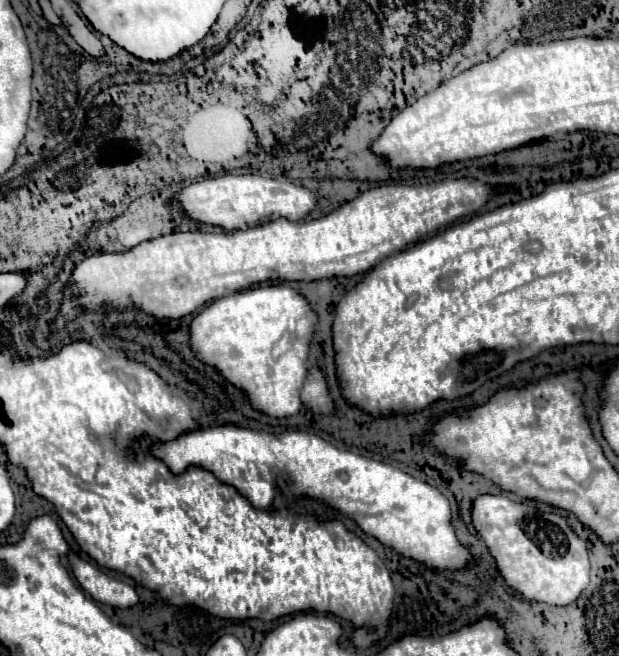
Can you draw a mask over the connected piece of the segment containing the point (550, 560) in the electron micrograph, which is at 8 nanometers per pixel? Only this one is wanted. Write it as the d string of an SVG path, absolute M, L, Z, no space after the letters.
M483 494L473 504L473 524L497 560L503 580L527 600L567 606L589 586L585 542L575 536L561 516L539 510L535 502Z

